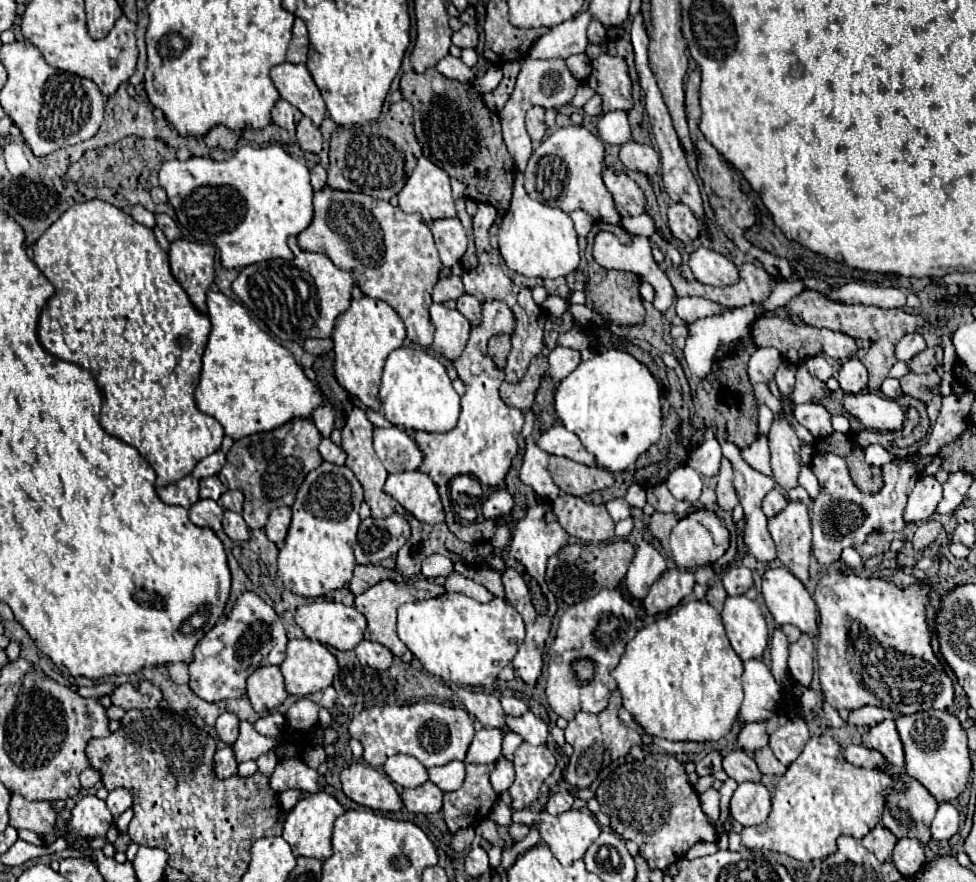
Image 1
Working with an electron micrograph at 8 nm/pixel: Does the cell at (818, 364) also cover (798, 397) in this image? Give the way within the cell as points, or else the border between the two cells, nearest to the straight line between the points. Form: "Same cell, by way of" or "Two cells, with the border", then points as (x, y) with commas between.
Two cells, with the border (800, 366), (805, 367), (809, 371), (809, 374), (811, 376), (814, 376), (815, 378), (821, 380), (821, 382), (826, 383)

